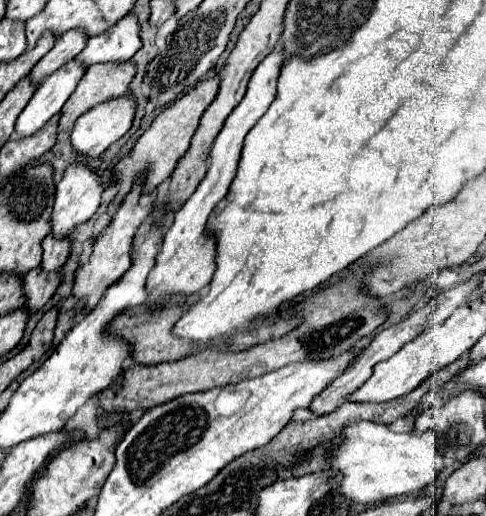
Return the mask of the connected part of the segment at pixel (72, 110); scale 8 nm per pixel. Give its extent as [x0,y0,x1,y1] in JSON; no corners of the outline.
[59,59,137,137]

